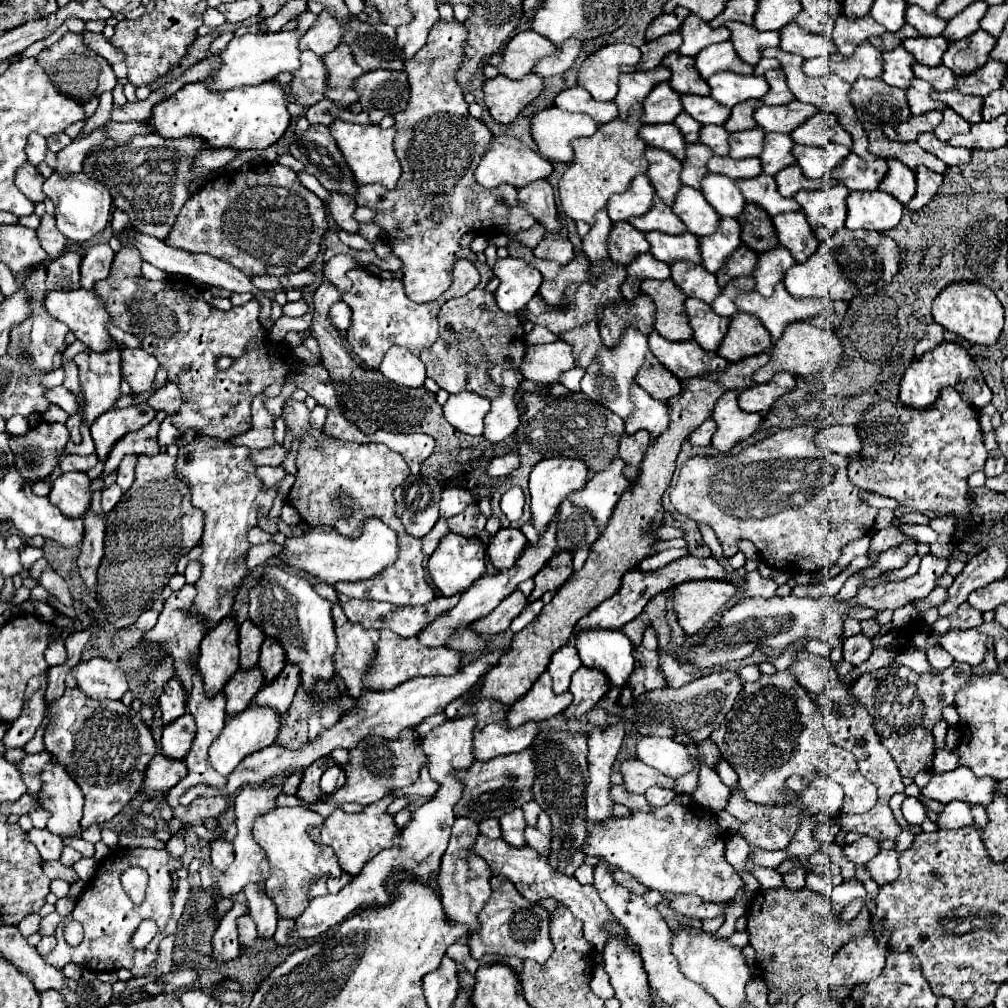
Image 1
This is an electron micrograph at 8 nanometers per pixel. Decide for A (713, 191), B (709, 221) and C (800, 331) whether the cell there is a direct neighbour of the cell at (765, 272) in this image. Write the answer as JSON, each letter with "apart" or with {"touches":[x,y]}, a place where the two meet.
{"A":"apart","B":"apart","C":"apart"}

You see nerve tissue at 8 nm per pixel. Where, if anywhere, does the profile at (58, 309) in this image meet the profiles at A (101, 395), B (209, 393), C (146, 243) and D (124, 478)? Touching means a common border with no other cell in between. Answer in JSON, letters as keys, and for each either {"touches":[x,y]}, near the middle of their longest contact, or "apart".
{"A":{"touches":[98,351]},"B":{"touches":[103,304]},"C":"apart","D":"apart"}

